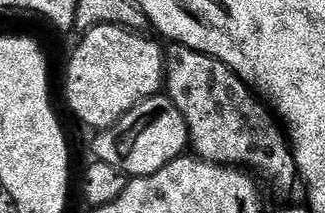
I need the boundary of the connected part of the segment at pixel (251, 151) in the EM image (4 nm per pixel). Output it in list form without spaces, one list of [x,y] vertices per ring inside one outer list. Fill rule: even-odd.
[[[174,44],[165,49],[165,95],[184,114],[188,124],[190,148],[199,160],[241,168],[253,174],[263,185],[271,184],[278,196],[286,196],[299,179],[294,150],[283,125],[265,103],[260,102],[249,84],[245,84],[224,62],[203,52]]]

